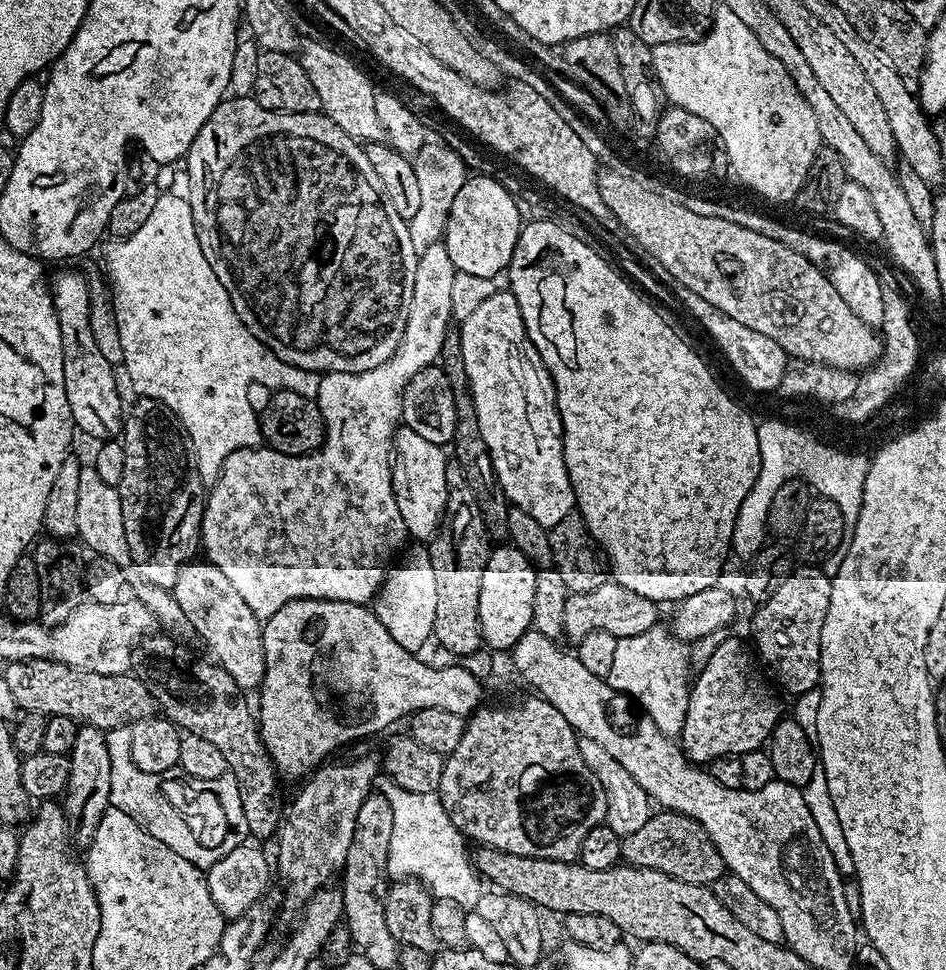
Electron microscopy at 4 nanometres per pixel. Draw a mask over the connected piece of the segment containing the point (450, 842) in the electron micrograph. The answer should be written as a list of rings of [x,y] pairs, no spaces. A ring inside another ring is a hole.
[[[393,787],[387,797],[393,811],[393,833],[390,834],[387,870],[391,879],[416,879],[428,888],[436,900],[458,902],[465,910],[478,906],[482,877],[476,871],[466,837],[450,822],[450,814],[442,806],[439,795],[410,794]]]

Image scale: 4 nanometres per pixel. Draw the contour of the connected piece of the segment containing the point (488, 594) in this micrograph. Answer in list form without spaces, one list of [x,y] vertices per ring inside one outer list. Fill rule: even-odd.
[[[496,546],[489,551],[486,570],[482,570],[482,591],[478,594],[480,638],[498,651],[507,653],[532,628],[534,618],[534,582],[537,567],[511,546]]]

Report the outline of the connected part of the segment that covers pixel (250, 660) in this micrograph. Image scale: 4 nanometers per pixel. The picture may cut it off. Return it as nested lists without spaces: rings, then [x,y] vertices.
[[[193,562],[187,564],[178,572],[178,582],[170,589],[172,597],[178,602],[182,614],[186,614],[186,622],[190,622],[193,633],[208,643],[208,648],[213,652],[215,663],[234,678],[234,682],[241,690],[259,689],[264,683],[264,629],[262,621],[246,606],[246,602],[238,595],[238,589],[228,579],[218,566],[207,562]]]

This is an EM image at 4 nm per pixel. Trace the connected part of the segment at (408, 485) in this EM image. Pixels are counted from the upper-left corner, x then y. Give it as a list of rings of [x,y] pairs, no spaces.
[[[403,426],[397,427],[394,437],[394,460],[392,466],[392,485],[398,502],[398,514],[402,514],[404,531],[413,541],[428,542],[440,529],[440,521],[444,519],[444,507],[448,504],[448,491],[446,490],[446,466],[449,457],[444,456],[445,449],[439,444],[422,438],[414,430]]]

